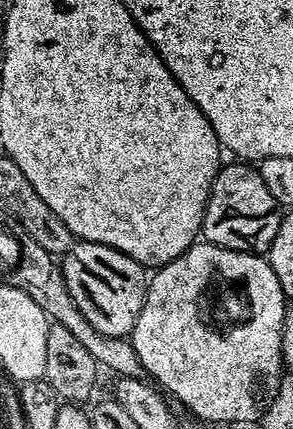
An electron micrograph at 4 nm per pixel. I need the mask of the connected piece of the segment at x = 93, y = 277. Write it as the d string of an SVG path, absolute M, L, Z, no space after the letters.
M91 241L75 242L61 258L62 274L70 298L85 321L109 337L129 336L135 327L146 298L148 277L145 268L115 248Z

